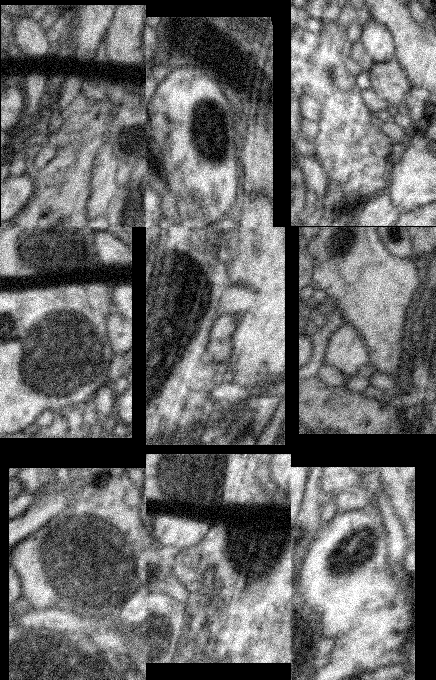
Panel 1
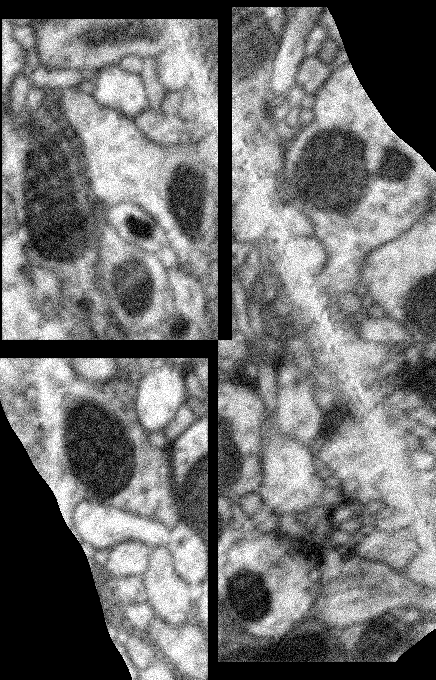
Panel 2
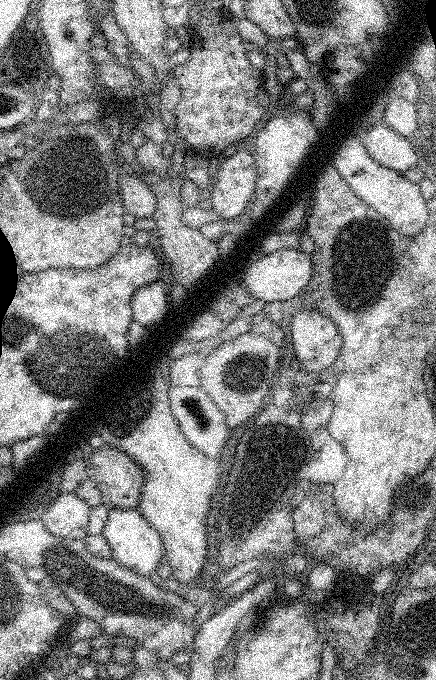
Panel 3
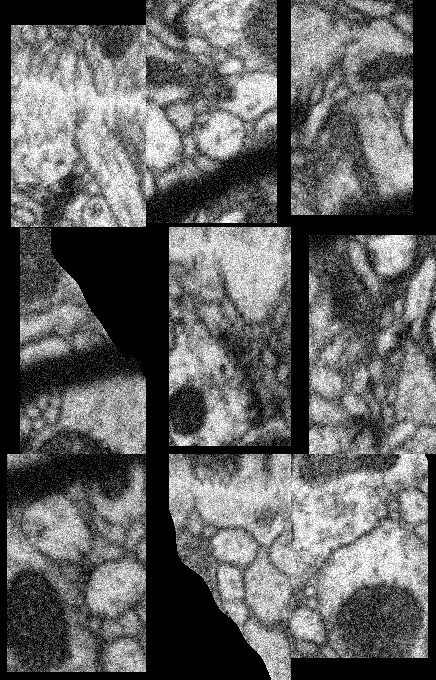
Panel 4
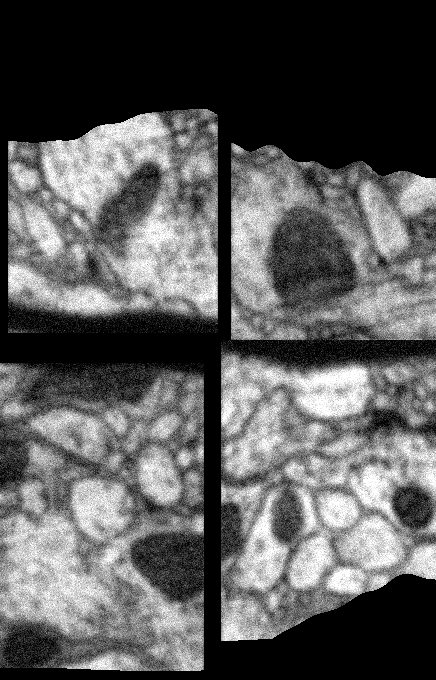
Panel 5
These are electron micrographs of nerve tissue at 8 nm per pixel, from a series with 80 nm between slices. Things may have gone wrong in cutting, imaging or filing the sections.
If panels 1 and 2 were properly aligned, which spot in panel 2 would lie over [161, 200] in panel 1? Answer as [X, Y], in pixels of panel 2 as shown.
[265, 518]

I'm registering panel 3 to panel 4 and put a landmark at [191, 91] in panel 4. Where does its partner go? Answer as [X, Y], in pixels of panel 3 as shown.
[76, 562]

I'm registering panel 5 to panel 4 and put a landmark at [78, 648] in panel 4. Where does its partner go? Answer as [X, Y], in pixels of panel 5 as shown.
[226, 496]

